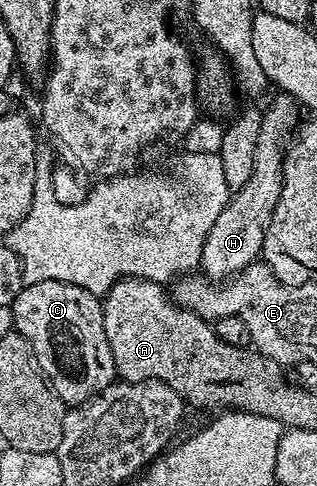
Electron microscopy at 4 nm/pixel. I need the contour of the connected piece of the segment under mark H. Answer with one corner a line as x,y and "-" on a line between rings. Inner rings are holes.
275,94
268,108
262,109
261,130
257,134
257,150
253,153
253,175
245,186
241,186
227,201
225,210
217,214
213,230
205,238
201,254
201,272
212,282
226,282
250,264
260,259
265,230
273,216
277,198
283,185
283,157
285,139
283,135
294,133
301,123
301,105
293,97

